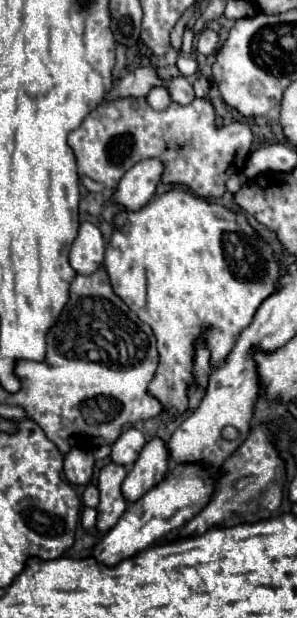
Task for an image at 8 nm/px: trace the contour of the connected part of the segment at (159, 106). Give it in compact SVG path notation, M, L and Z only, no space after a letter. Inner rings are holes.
M158 85L158 87L150 89L150 93L146 95L146 101L154 111L162 111L170 105L170 93L164 85Z

